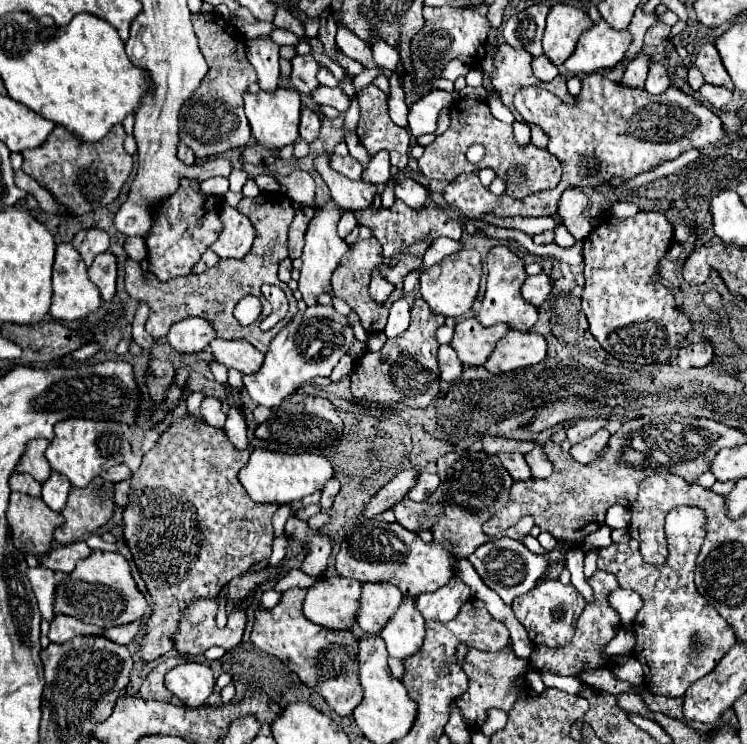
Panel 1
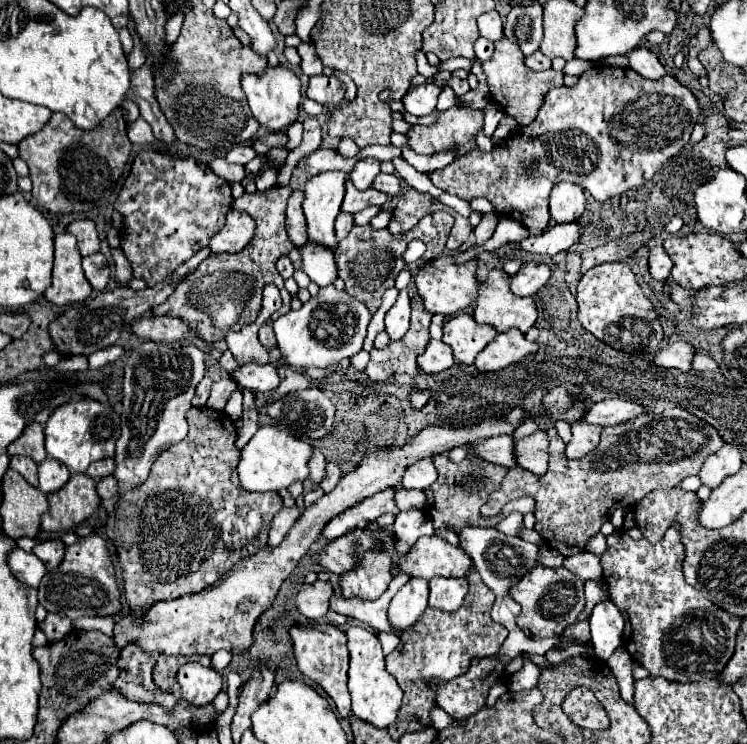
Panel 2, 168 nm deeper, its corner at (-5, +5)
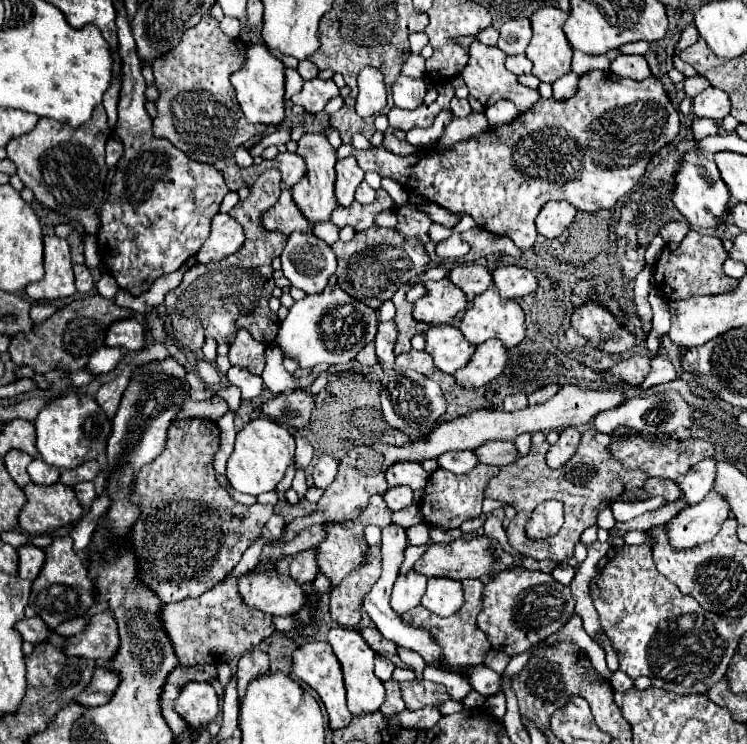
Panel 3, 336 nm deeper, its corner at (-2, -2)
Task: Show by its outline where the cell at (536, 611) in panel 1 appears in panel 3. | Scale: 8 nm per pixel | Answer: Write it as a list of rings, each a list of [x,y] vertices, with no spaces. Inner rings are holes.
[[[510,569],[510,571],[496,573],[484,585],[482,599],[484,599],[484,607],[478,615],[478,627],[488,635],[490,643],[492,643],[492,649],[502,651],[510,657],[520,655],[526,649],[530,649],[534,643],[544,641],[546,637],[556,633],[564,623],[568,623],[568,619],[574,615],[574,597],[572,597],[570,589],[566,585],[560,585],[558,581],[554,581],[552,575],[540,573],[540,571]]]

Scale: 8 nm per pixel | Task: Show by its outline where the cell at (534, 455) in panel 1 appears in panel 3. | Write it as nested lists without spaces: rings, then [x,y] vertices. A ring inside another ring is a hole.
[[[492,441],[492,443],[484,443],[480,447],[476,447],[472,451],[478,457],[478,463],[486,463],[486,465],[508,465],[512,461],[516,461],[516,447],[512,441]]]

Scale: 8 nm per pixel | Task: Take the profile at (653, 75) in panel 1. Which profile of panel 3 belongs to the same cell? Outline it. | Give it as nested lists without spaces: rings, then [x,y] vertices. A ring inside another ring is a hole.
[[[618,55],[612,63],[610,63],[610,71],[614,75],[620,77],[628,77],[628,79],[646,79],[650,73],[648,63],[642,55]]]

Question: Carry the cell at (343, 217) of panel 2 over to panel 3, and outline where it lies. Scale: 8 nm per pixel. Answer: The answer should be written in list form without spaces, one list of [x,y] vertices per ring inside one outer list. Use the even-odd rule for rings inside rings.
[[[318,223],[316,227],[312,227],[312,233],[320,239],[324,239],[328,245],[336,243],[338,241],[338,227],[334,223]]]

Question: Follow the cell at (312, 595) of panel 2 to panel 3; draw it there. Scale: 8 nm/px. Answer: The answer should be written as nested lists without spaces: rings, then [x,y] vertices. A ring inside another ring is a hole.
[[[252,571],[240,577],[238,591],[248,607],[270,615],[292,615],[306,601],[302,587],[278,571]]]

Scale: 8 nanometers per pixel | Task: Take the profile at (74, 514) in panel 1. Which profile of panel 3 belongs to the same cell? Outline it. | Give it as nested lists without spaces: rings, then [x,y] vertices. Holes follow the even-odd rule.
[[[28,483],[28,487],[24,487],[24,495],[26,505],[18,513],[18,525],[28,535],[52,533],[58,527],[76,523],[84,513],[72,487],[62,483]]]

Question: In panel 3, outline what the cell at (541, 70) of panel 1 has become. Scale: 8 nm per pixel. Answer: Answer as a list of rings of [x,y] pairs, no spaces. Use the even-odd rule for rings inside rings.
[[[508,55],[504,65],[514,75],[522,75],[522,73],[530,73],[532,71],[532,61],[528,61],[526,55]]]

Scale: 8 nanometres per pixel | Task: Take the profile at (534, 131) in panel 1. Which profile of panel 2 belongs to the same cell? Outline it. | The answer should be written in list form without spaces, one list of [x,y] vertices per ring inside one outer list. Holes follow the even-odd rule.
[[[501,38],[499,42],[495,42],[495,52],[493,52],[491,60],[483,62],[483,70],[487,74],[487,84],[489,84],[489,92],[491,92],[493,100],[497,104],[501,104],[503,110],[519,122],[519,126],[527,126],[535,120],[545,92],[551,88],[563,86],[565,76],[563,72],[555,72],[555,70],[535,72],[535,70],[527,68],[523,64],[523,60],[525,60],[525,56],[523,56],[523,52],[519,52],[519,46],[507,38]]]

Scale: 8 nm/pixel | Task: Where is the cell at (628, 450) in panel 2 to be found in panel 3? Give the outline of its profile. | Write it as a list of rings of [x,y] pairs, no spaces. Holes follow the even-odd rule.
[[[584,431],[580,439],[580,447],[568,459],[568,463],[556,471],[546,467],[546,451],[550,443],[546,441],[544,433],[532,435],[532,445],[526,457],[516,459],[516,463],[510,463],[508,467],[500,467],[498,475],[490,479],[488,489],[484,491],[486,497],[496,499],[504,505],[512,505],[516,509],[516,517],[506,527],[508,543],[512,549],[516,549],[522,555],[530,555],[534,559],[552,559],[562,561],[566,557],[574,555],[574,545],[580,541],[580,535],[586,527],[596,525],[596,515],[602,507],[612,505],[614,501],[626,501],[630,491],[634,495],[642,493],[644,481],[648,475],[644,475],[638,469],[624,469],[608,451],[612,437],[604,433],[592,433]],[[546,499],[558,499],[564,503],[564,525],[560,531],[548,539],[530,541],[524,533],[524,525],[530,519],[530,513],[536,505],[540,505]]]

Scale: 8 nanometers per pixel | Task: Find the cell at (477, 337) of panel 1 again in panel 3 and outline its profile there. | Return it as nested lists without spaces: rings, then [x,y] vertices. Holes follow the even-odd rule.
[[[434,325],[426,333],[426,347],[424,351],[432,355],[434,365],[444,373],[454,373],[456,369],[464,367],[474,353],[474,345],[464,339],[460,329],[452,325]]]

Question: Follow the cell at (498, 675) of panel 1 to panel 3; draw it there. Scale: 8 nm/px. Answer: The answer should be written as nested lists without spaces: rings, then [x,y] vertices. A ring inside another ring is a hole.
[[[402,681],[400,683],[402,699],[406,703],[406,709],[422,709],[426,705],[438,707],[438,703],[448,701],[448,693],[442,685],[436,685],[432,681]]]

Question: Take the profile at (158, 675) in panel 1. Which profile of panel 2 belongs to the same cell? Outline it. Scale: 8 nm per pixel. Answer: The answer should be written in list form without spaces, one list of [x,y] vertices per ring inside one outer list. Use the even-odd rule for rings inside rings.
[[[159,654],[155,668],[153,668],[153,682],[159,690],[169,692],[169,694],[177,694],[177,680],[175,674],[183,664],[197,660],[203,666],[211,665],[211,657],[209,656],[167,656],[167,654]]]

